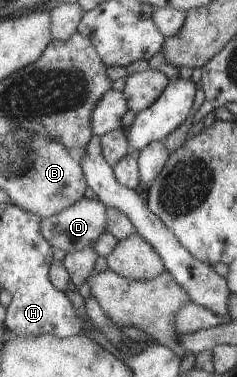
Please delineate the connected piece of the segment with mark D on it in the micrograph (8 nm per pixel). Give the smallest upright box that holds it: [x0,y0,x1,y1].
[41,197,108,253]

